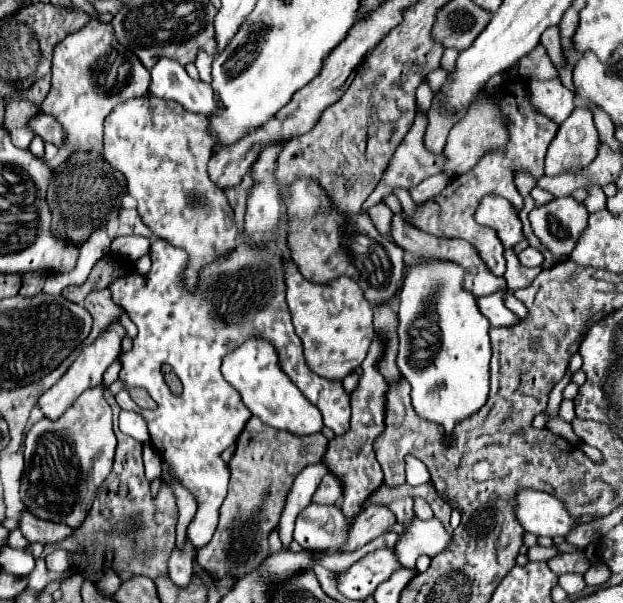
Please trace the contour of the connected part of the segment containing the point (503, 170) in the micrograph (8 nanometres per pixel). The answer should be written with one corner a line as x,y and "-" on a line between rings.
521,79
519,81
507,81
505,85
501,85
499,91
495,91
493,97
501,103
501,111
503,111
503,117
505,117
505,123
507,123
507,129
509,129
507,147
503,151
487,153
471,171
455,177
453,183
449,183
447,189
443,189
437,197
421,203
417,207
417,215
415,215
413,223
415,223
415,227
419,227
427,233
433,233
433,235
467,239
471,245
477,247
479,255
489,265
489,269
495,275
503,277
503,273
505,273
503,243
501,243
501,239
499,239
499,235
493,227
479,225
475,221
475,211
477,211
481,199
489,193
503,195
517,211
523,211
525,203
523,203
523,197
513,183
513,171
527,169
535,179
539,179
543,175
543,161
545,161
547,147
553,141
559,125
553,123
551,119
547,119
545,115
539,115
537,111
533,111
529,97
527,97
527,83
521,81

